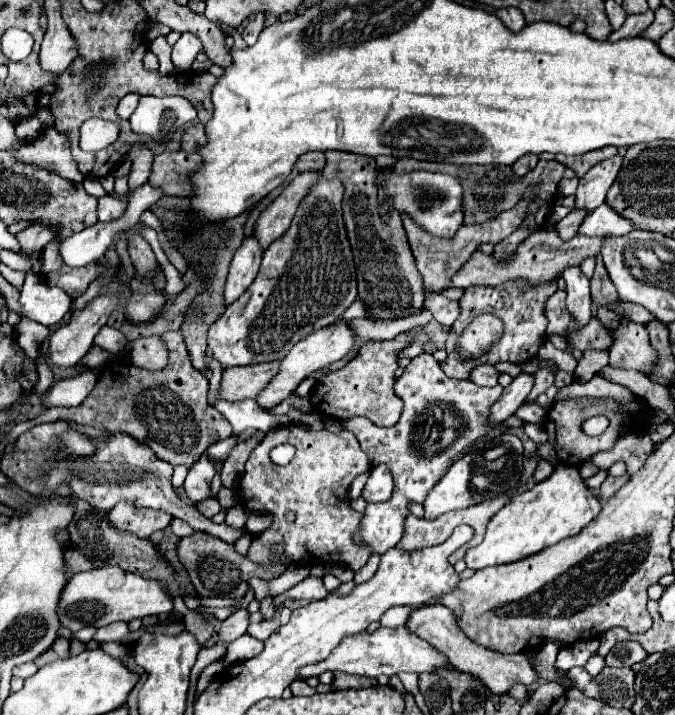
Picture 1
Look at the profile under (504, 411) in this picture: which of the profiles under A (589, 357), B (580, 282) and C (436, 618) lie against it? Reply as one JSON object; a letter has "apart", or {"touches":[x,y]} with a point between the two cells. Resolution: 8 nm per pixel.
{"A":"apart","B":"apart","C":"apart"}

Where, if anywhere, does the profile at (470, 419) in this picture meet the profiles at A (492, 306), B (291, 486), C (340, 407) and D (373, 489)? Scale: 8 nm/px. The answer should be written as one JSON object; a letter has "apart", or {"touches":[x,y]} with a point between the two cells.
{"A":{"touches":[448,375]},"B":{"touches":[359,445]},"C":{"touches":[372,421]},"D":{"touches":[391,478]}}

